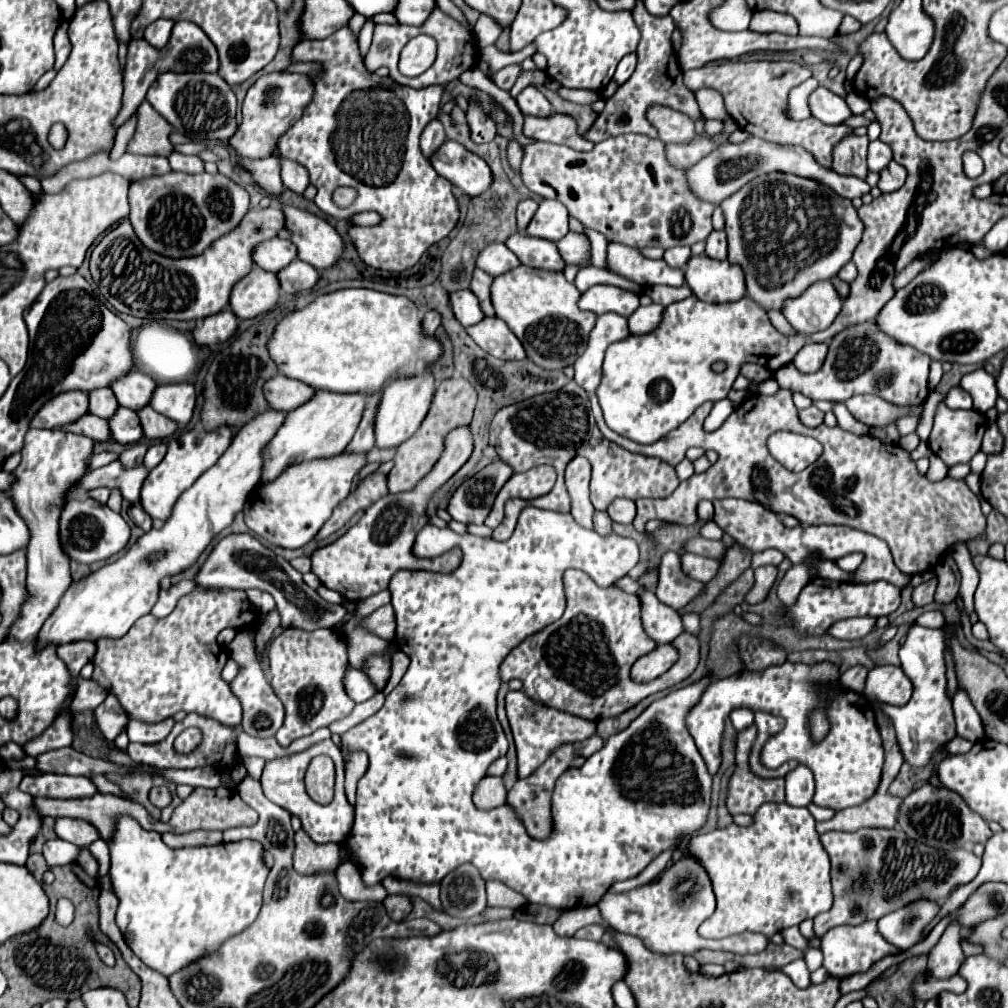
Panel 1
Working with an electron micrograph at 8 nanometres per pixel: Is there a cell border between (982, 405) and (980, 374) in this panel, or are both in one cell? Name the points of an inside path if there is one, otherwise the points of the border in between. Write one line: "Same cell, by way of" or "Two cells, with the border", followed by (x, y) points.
Same cell, by way of (980, 394)

